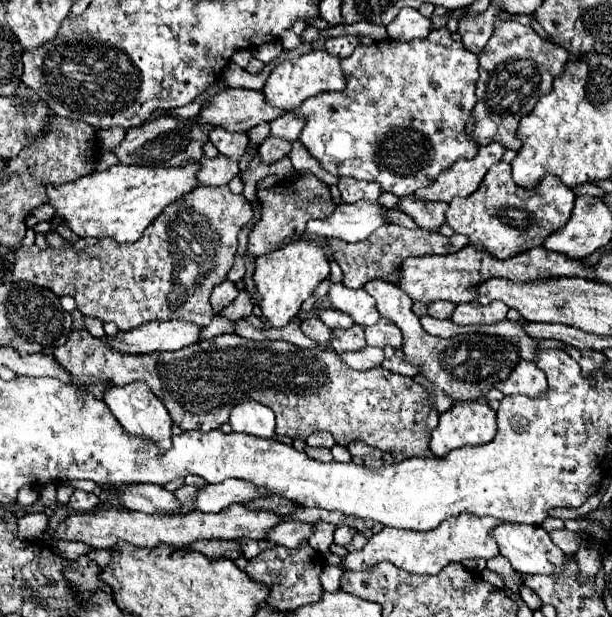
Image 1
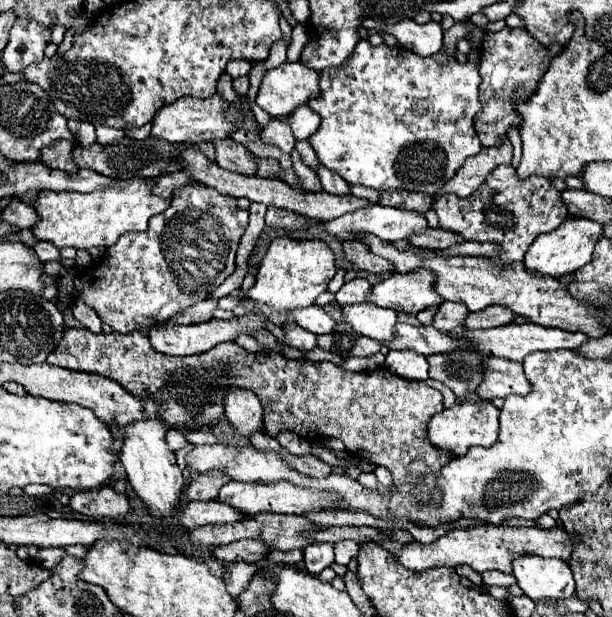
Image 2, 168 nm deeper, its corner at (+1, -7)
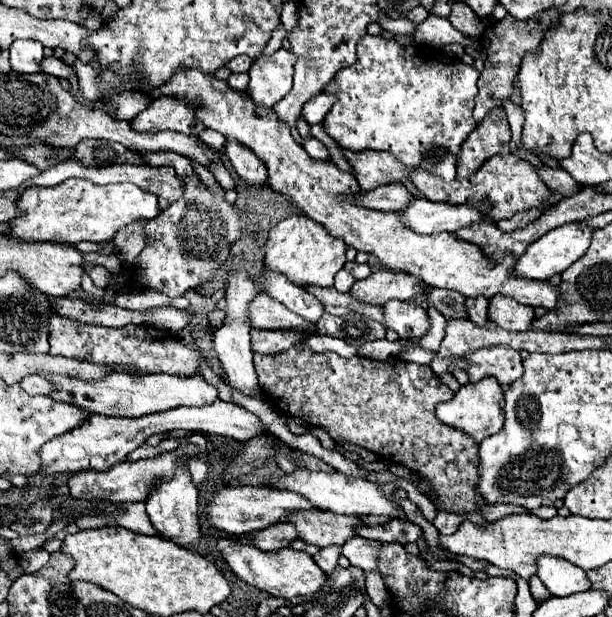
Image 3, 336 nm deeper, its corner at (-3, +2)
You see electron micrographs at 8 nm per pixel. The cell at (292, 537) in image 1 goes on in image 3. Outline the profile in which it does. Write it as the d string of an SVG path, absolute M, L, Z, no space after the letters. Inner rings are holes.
M390 519L388 523L382 525L360 525L354 529L356 535L374 539L374 541L384 541L384 543L408 543L408 541L418 541L422 535L422 529L410 521L402 519Z

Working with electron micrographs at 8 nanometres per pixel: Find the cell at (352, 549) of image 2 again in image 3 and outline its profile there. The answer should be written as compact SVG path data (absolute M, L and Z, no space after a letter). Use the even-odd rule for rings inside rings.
M352 537L342 545L342 555L350 559L354 567L376 571L376 557L378 557L378 541L368 541L364 537Z

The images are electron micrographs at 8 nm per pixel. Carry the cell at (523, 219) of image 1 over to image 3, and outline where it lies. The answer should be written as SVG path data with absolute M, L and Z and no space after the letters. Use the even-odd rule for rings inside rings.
M502 153L502 155L490 157L470 179L464 179L464 181L454 179L446 183L444 179L432 173L424 173L424 169L410 171L410 177L412 177L412 183L422 191L426 199L448 203L448 205L470 205L478 209L492 223L498 223L500 219L510 219L522 211L544 209L552 195L552 191L538 177L536 167L514 153Z

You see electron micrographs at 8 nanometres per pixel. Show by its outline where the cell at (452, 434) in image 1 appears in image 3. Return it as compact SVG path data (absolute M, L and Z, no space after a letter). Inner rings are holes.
M486 377L478 383L468 383L460 387L460 391L454 395L452 401L438 403L436 405L436 419L448 427L460 429L466 435L470 435L476 443L480 443L484 437L494 435L504 425L504 393L502 387L494 377Z

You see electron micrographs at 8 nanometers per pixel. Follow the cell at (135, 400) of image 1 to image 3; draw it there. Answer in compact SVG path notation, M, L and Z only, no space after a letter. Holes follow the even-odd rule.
M180 465L174 473L174 477L160 481L154 485L154 489L146 497L146 513L154 525L166 539L176 541L178 545L190 545L196 543L200 537L200 525L198 525L198 489L192 481L192 475L188 467Z

